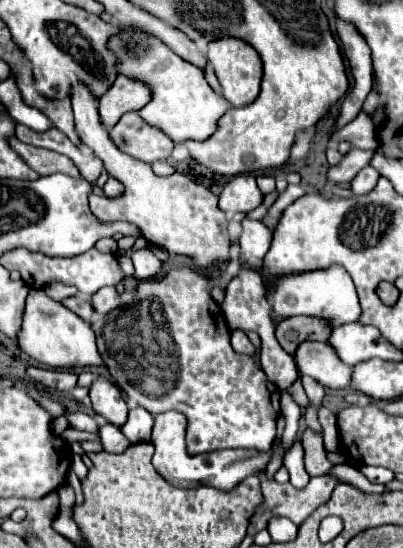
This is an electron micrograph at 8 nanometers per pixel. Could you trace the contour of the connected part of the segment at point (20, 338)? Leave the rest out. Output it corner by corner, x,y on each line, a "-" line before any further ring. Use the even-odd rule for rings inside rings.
29,289
21,331
17,333
17,345
23,353
27,353
31,359
51,367
51,369
63,369
73,371
89,365
103,365
103,359
97,351
95,333
87,321
77,317
73,311
69,311
63,303
53,301
45,291

